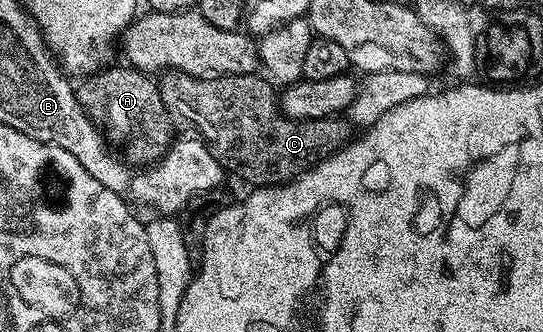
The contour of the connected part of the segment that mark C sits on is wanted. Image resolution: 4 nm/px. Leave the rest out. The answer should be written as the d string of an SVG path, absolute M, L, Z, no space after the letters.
M167 70L157 80L160 97L170 110L171 116L187 119L195 127L197 138L205 143L206 148L216 157L223 172L239 175L251 188L273 187L289 183L299 175L310 170L316 163L345 147L351 138L352 127L345 118L333 119L288 119L282 113L279 96L269 78L258 75L216 75L197 79L183 71Z

